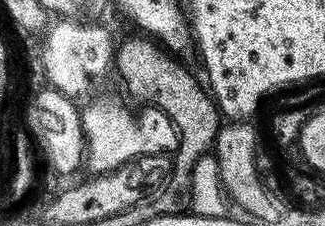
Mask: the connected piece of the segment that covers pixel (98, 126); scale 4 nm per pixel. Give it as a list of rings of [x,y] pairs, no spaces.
[[[94,101],[81,110],[82,129],[86,132],[85,164],[94,175],[108,174],[127,161],[155,151],[174,151],[178,148],[178,132],[164,111],[143,108],[138,121],[118,101]]]

